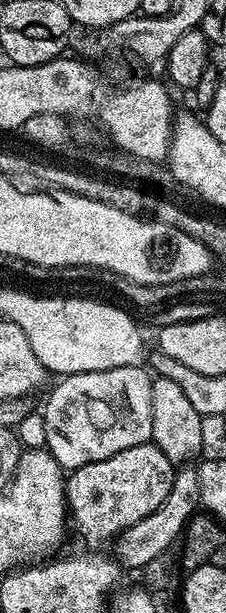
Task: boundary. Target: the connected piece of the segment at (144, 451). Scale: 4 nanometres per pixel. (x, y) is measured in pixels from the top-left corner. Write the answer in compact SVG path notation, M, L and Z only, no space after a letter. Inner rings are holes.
M149 443L130 447L126 451L118 451L118 455L110 455L110 459L102 459L71 470L66 481L67 508L76 505L70 511L76 525L82 521L96 521L96 529L114 529L119 535L134 523L146 519L146 515L158 511L162 503L166 503L166 495L170 495L172 490L173 476L174 463L166 459L156 445Z

